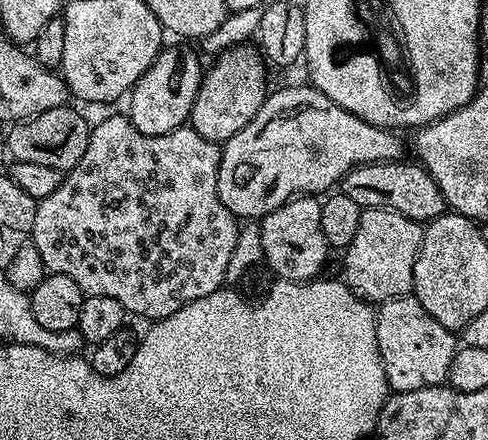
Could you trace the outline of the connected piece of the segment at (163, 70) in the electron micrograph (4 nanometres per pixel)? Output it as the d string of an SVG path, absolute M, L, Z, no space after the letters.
M163 46L154 63L141 75L129 92L130 111L128 117L136 129L145 135L163 135L172 129L183 126L189 120L190 110L196 101L198 86L204 78L204 63L198 60L193 46Z

